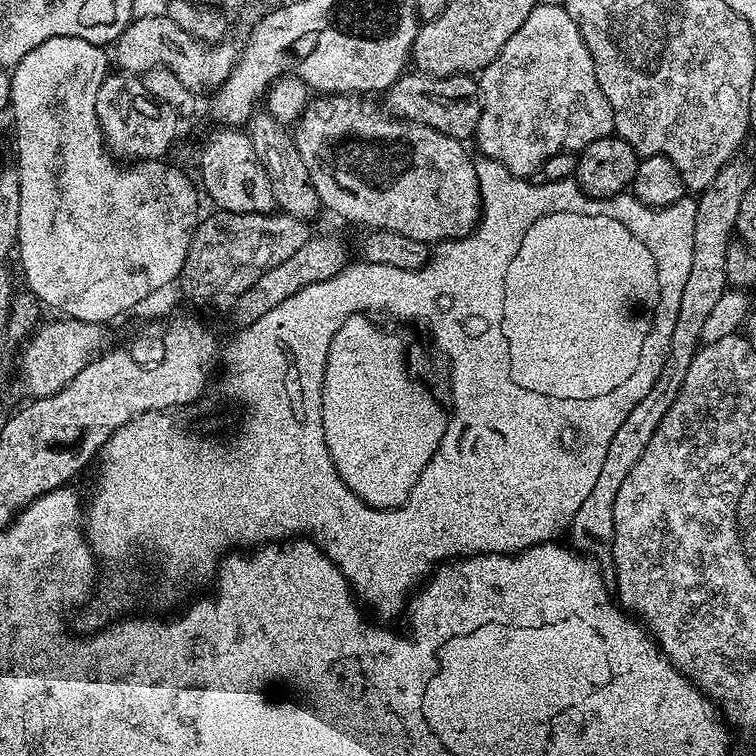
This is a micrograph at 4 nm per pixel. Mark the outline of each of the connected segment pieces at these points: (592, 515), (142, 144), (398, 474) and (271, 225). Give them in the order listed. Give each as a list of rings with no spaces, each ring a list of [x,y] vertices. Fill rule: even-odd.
[[[740,159],[729,160],[726,166],[722,166],[722,170],[718,170],[718,174],[714,174],[714,180],[710,182],[710,186],[706,186],[703,192],[695,197],[694,250],[691,254],[690,273],[686,278],[685,289],[682,290],[666,361],[663,362],[661,373],[654,380],[654,385],[650,386],[649,393],[630,410],[625,421],[618,426],[618,431],[614,434],[609,449],[606,450],[605,461],[602,462],[601,472],[598,474],[597,481],[594,482],[593,489],[590,490],[589,497],[582,502],[581,508],[574,514],[568,538],[571,538],[570,542],[575,551],[598,556],[598,553],[602,551],[605,553],[611,545],[614,498],[617,497],[619,487],[625,482],[635,462],[642,456],[642,450],[649,444],[654,430],[665,417],[666,411],[677,400],[690,363],[693,362],[696,351],[700,347],[703,323],[706,322],[712,307],[724,291],[727,291],[726,250],[730,243],[728,232],[729,236],[735,233],[738,206],[742,206],[742,198],[746,198],[746,190],[750,190],[754,182],[751,168],[746,161]]]
[[[109,74],[102,86],[98,86],[96,113],[109,153],[121,161],[139,162],[167,157],[176,140],[178,114],[170,106],[155,100],[139,75]]]
[[[380,312],[380,314],[368,314],[356,320],[348,320],[342,330],[334,336],[334,346],[332,346],[332,354],[328,358],[328,362],[322,365],[320,373],[320,400],[319,400],[319,424],[320,433],[324,443],[324,449],[330,454],[332,459],[332,468],[334,469],[335,479],[340,481],[340,487],[349,490],[349,495],[353,495],[353,499],[361,503],[365,510],[372,511],[393,511],[402,510],[411,500],[412,495],[419,487],[420,479],[428,467],[428,463],[432,459],[434,453],[440,445],[441,434],[444,428],[444,400],[440,402],[432,402],[432,398],[426,394],[426,386],[418,386],[418,380],[414,373],[414,352],[412,356],[408,354],[408,358],[412,358],[408,362],[410,368],[406,366],[396,366],[394,362],[402,360],[402,348],[400,348],[400,358],[394,358],[392,354],[392,340],[412,340],[412,332],[416,334],[416,338],[420,340],[420,322],[412,318],[412,316],[396,315],[395,312]]]
[[[219,210],[213,213],[213,216],[205,215],[197,223],[188,251],[192,256],[200,256],[200,282],[178,284],[179,291],[192,300],[212,300],[227,288],[229,297],[237,297],[266,271],[281,265],[290,255],[305,251],[310,240],[309,221],[287,216],[279,210],[262,214]]]

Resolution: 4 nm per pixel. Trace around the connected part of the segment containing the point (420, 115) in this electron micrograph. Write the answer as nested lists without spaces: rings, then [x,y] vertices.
[[[468,74],[446,77],[413,75],[401,76],[384,91],[383,107],[398,120],[413,120],[455,140],[467,141],[467,136],[469,139],[475,133],[480,117],[477,81]]]

